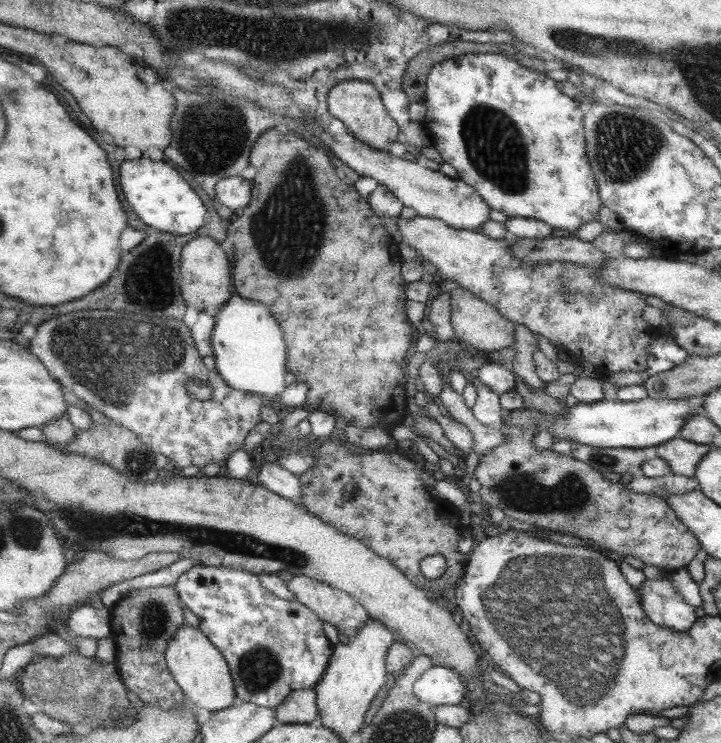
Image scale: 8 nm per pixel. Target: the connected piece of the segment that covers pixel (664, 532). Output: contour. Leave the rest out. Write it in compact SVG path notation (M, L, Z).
M504 411L501 431L506 442L493 448L488 455L482 455L472 474L481 484L479 490L481 500L486 502L488 507L500 508L508 520L519 520L532 524L540 530L552 532L552 541L555 543L588 548L592 548L592 544L598 544L610 552L618 552L616 556L618 558L634 556L640 558L645 565L656 566L666 573L685 568L697 556L701 542L677 517L673 507L664 497L654 493L648 495L634 493L624 485L624 480L613 482L604 479L602 472L591 467L589 463L580 462L574 457L559 454L552 449L539 451L533 445L533 430L508 425L506 423L508 418L510 412Z

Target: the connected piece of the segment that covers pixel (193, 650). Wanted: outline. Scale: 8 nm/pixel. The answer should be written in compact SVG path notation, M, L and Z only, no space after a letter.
M182 623L176 636L169 642L165 658L168 660L169 669L178 686L189 698L189 705L206 708L212 713L229 709L232 706L237 691L229 663L226 662L221 651L210 642L209 637L198 627Z

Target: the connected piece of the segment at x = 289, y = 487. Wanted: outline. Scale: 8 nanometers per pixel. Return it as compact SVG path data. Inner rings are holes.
M264 462L262 466L256 465L252 480L257 484L262 484L268 490L282 495L282 498L288 498L301 504L299 502L300 481L298 481L298 475L290 473L279 463Z

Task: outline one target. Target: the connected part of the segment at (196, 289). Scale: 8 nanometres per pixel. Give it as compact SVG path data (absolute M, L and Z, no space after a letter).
M198 236L182 250L182 298L186 299L187 306L202 313L210 307L225 306L234 294L232 288L232 270L228 256L216 244L212 236Z

